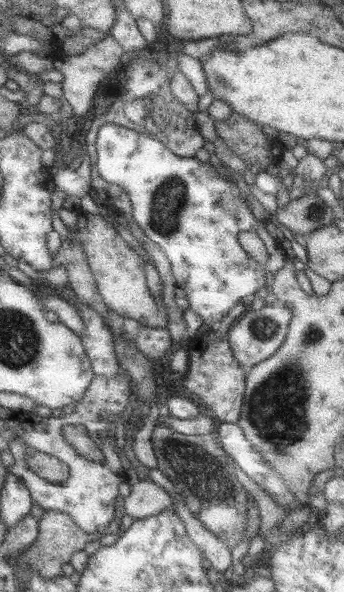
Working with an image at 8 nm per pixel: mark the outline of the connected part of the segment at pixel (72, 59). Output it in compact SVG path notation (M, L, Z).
M107 35L104 40L92 44L82 54L61 53L53 58L53 64L64 77L61 83L64 96L70 102L70 106L74 108L75 118L88 114L94 108L94 97L98 93L98 87L102 85L102 80L106 76L113 73L114 70L120 68L120 56L124 54L124 48L116 38Z

